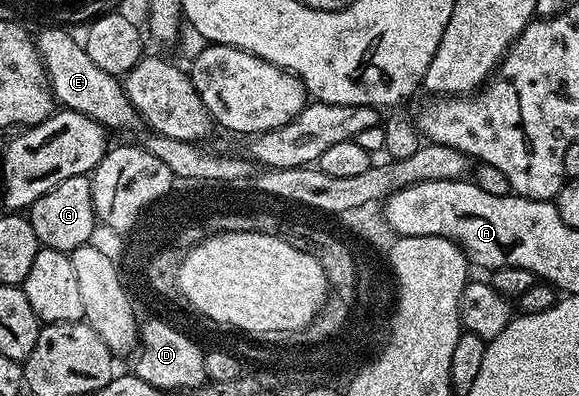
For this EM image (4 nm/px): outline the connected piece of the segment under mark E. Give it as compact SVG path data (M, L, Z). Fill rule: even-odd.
M58 26L45 27L35 35L37 51L45 66L54 100L62 108L93 118L106 129L119 127L125 131L128 127L138 126L137 110L131 105L122 80L118 76L106 73L104 69L99 69L99 65L95 65L95 61L91 61L91 57L87 57L84 46L78 40L76 43L64 31L64 26Z

